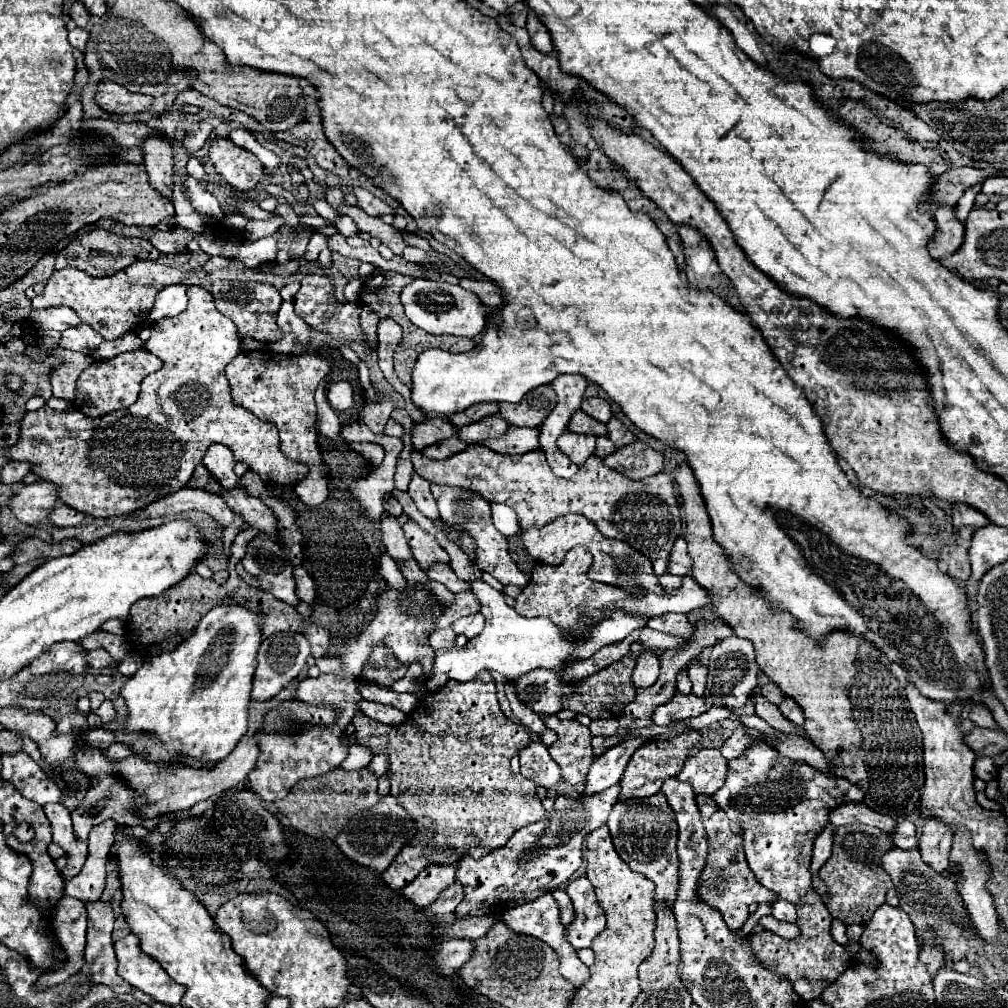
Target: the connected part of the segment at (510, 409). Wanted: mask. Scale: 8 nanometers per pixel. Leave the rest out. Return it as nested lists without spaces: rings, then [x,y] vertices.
[[[542,385],[526,393],[526,397],[522,397],[516,405],[500,405],[500,415],[516,427],[538,427],[544,417],[550,415],[554,405],[556,393],[552,385]]]

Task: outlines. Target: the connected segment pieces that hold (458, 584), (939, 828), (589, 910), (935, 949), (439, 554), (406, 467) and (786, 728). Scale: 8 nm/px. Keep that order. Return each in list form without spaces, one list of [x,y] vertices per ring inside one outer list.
[[[434,563],[426,569],[426,575],[442,585],[446,585],[446,589],[450,589],[452,593],[458,593],[458,591],[464,591],[464,589],[470,589],[468,583],[456,579],[454,571],[450,569],[450,565],[442,565],[442,563]]]
[[[928,817],[918,839],[918,851],[922,853],[922,861],[926,861],[926,865],[930,865],[936,873],[944,873],[948,869],[950,847],[950,829],[942,821],[936,821],[936,817]]]
[[[578,877],[566,887],[566,893],[570,895],[574,911],[578,913],[578,917],[574,917],[574,921],[566,927],[566,939],[570,939],[574,949],[590,947],[592,939],[602,933],[606,925],[606,917],[596,901],[594,887],[586,877]]]
[[[934,940],[925,941],[923,945],[919,959],[928,965],[930,973],[936,973],[944,965],[944,951],[940,944]]]
[[[408,521],[402,525],[404,533],[406,533],[406,539],[410,543],[410,549],[412,549],[412,555],[414,559],[418,561],[418,565],[422,569],[426,569],[430,563],[434,561],[442,561],[442,563],[450,563],[450,557],[448,553],[438,545],[438,541],[434,539],[434,535],[426,533],[418,523],[414,521]]]
[[[402,453],[402,455],[398,457],[398,465],[396,465],[396,473],[394,473],[394,485],[396,485],[396,489],[400,489],[400,491],[406,491],[406,489],[408,489],[414,472],[412,462],[406,461],[404,457],[408,457],[408,455]]]
[[[754,691],[752,697],[754,697],[756,715],[758,715],[760,719],[764,719],[768,725],[772,725],[774,729],[780,729],[780,731],[784,731],[784,733],[800,733],[800,735],[804,735],[802,727],[796,727],[796,725],[792,725],[790,721],[786,721],[786,719],[782,717],[782,713],[778,711],[778,707],[776,707],[774,703],[766,701],[758,691]]]

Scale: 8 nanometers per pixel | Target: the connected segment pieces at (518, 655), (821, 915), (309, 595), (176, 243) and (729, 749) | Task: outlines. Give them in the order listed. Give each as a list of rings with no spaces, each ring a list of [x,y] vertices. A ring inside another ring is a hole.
[[[474,581],[472,589],[482,603],[482,615],[486,617],[486,625],[482,633],[470,639],[468,645],[464,647],[438,649],[434,657],[434,669],[430,675],[446,673],[450,679],[472,679],[476,673],[486,669],[486,671],[500,673],[512,681],[534,669],[560,671],[570,661],[582,661],[592,657],[604,645],[620,643],[632,631],[642,629],[650,619],[650,615],[632,615],[632,613],[626,613],[624,609],[616,609],[606,619],[602,619],[600,625],[594,627],[590,633],[570,637],[570,633],[562,633],[562,629],[552,625],[548,617],[528,619],[518,615],[508,603],[504,603],[502,593],[486,585],[484,581]]]
[[[810,887],[810,893],[806,893],[806,897],[802,897],[802,901],[796,903],[796,911],[798,911],[796,925],[800,929],[798,937],[782,939],[770,931],[764,931],[760,935],[752,935],[750,945],[766,969],[772,969],[778,975],[788,977],[794,991],[802,999],[812,1001],[826,987],[830,987],[838,979],[840,973],[844,973],[844,969],[850,965],[850,955],[846,947],[834,943],[834,939],[830,937],[832,917],[826,905],[822,903],[820,895],[814,891],[814,887]]]
[[[304,567],[294,569],[294,581],[296,581],[296,595],[300,601],[312,605],[314,603],[314,581],[308,575]]]
[[[173,227],[167,231],[157,231],[150,239],[152,245],[161,253],[175,253],[178,247],[185,247],[198,234],[182,227]]]
[[[738,727],[734,731],[734,735],[730,739],[724,741],[724,745],[720,747],[720,753],[726,757],[726,759],[734,759],[734,757],[740,757],[748,747],[750,743],[754,743],[750,737],[746,737],[744,733],[744,727]]]

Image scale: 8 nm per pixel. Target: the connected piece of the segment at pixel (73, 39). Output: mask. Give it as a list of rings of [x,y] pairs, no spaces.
[[[74,27],[70,33],[68,33],[68,41],[76,47],[76,49],[84,49],[84,45],[86,45],[86,41],[88,41],[88,33],[84,31],[84,29],[80,29],[80,27]]]

